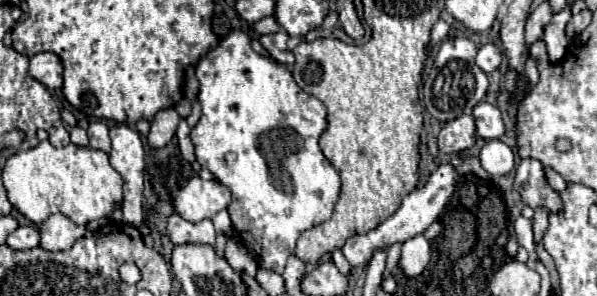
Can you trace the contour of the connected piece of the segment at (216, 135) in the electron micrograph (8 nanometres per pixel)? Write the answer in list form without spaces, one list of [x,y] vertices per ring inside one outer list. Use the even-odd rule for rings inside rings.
[[[233,30],[227,38],[223,38],[219,42],[217,48],[209,50],[209,54],[197,64],[197,80],[199,80],[199,102],[201,102],[201,118],[197,122],[195,128],[191,128],[191,142],[195,146],[195,156],[197,156],[197,162],[207,168],[217,182],[221,182],[223,186],[227,186],[233,194],[233,202],[229,206],[229,214],[231,214],[231,220],[233,220],[233,230],[241,236],[241,240],[247,244],[247,248],[251,248],[255,254],[257,254],[257,262],[259,266],[263,268],[269,268],[269,270],[275,270],[275,272],[283,272],[285,270],[285,262],[287,258],[295,252],[295,242],[297,238],[301,236],[301,232],[309,230],[309,228],[315,228],[323,222],[327,222],[331,218],[331,212],[339,200],[339,190],[341,190],[341,178],[337,174],[337,170],[333,168],[333,164],[323,156],[321,148],[319,148],[319,138],[321,134],[325,132],[325,126],[327,126],[327,110],[323,106],[321,100],[313,98],[311,94],[307,94],[305,90],[301,90],[297,86],[297,82],[293,80],[291,72],[279,64],[279,62],[271,62],[263,56],[259,56],[253,48],[251,48],[251,40],[247,34],[243,34],[241,30]]]

